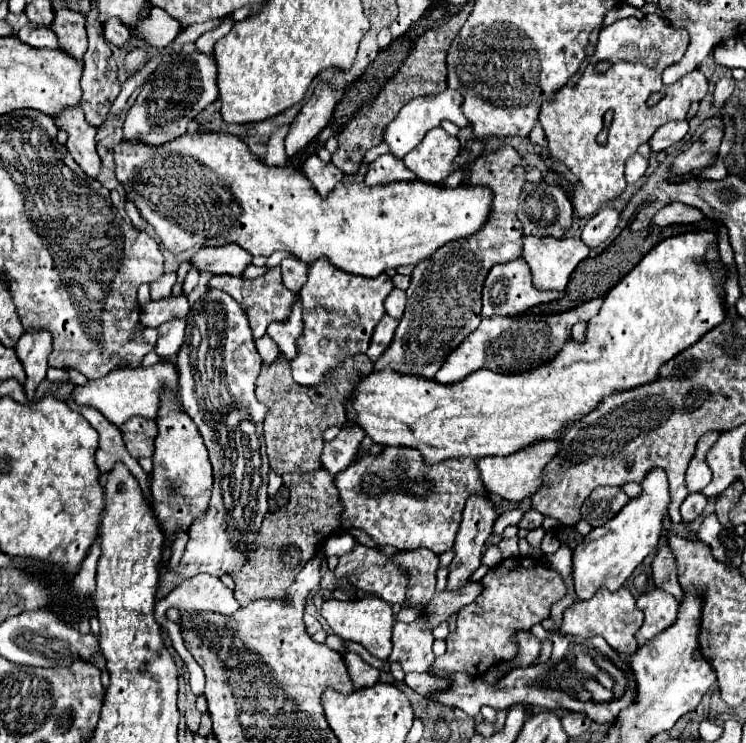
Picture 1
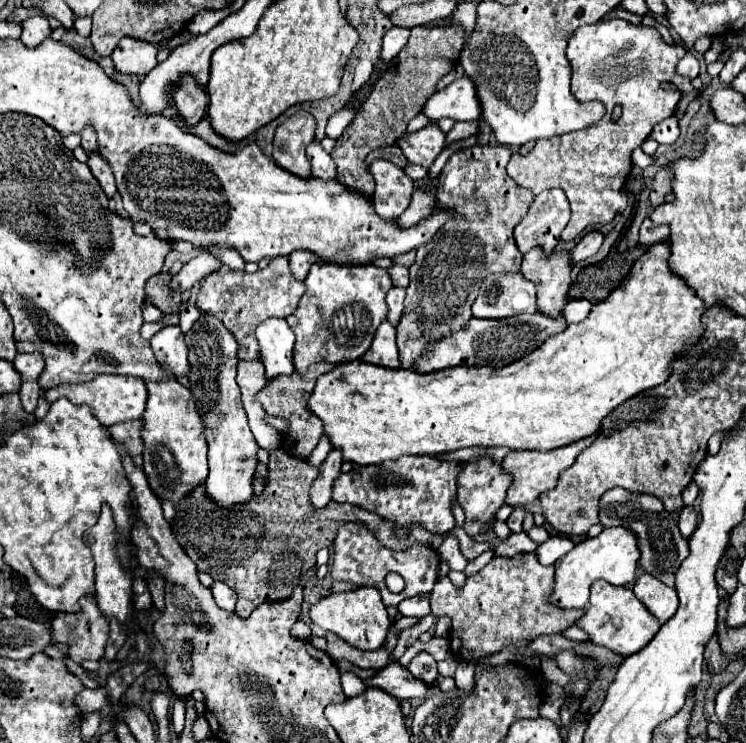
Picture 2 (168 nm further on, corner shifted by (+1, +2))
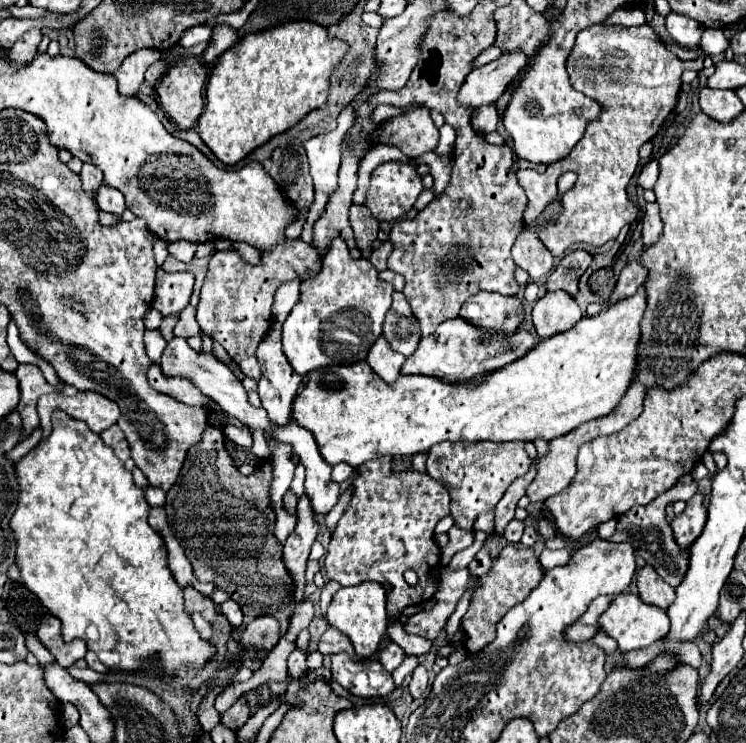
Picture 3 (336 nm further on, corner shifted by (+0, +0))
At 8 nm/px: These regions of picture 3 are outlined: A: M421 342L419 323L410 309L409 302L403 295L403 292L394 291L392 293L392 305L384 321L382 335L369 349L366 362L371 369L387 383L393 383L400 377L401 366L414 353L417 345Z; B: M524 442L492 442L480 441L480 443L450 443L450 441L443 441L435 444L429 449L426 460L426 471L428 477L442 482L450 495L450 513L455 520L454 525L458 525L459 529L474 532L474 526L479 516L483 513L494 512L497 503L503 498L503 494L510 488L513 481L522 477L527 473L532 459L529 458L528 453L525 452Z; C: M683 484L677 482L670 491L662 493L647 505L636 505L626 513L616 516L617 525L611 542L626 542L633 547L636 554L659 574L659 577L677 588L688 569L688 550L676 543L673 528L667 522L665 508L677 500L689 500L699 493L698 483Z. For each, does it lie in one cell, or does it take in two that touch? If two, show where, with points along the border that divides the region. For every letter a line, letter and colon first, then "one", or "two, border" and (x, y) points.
A: two, border (383, 334), (387, 343), (405, 358)
B: one
C: one

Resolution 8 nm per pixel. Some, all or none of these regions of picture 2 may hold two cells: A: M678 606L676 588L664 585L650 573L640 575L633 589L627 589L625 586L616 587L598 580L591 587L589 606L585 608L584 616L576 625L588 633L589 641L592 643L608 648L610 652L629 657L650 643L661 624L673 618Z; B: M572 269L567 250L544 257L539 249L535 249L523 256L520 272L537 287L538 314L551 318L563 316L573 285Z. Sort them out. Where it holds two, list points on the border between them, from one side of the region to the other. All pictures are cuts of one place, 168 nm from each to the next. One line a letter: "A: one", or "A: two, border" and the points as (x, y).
A: two, border (633, 589), (633, 594), (660, 624)
B: one

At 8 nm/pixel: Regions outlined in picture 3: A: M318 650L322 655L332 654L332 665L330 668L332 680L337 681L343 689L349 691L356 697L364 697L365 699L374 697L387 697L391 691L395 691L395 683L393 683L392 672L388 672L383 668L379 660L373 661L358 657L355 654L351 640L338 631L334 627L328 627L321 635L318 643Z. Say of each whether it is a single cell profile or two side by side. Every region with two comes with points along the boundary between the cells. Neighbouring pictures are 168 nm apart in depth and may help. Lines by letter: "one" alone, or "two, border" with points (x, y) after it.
A: two, border (332, 654), (344, 652), (355, 661), (364, 659)

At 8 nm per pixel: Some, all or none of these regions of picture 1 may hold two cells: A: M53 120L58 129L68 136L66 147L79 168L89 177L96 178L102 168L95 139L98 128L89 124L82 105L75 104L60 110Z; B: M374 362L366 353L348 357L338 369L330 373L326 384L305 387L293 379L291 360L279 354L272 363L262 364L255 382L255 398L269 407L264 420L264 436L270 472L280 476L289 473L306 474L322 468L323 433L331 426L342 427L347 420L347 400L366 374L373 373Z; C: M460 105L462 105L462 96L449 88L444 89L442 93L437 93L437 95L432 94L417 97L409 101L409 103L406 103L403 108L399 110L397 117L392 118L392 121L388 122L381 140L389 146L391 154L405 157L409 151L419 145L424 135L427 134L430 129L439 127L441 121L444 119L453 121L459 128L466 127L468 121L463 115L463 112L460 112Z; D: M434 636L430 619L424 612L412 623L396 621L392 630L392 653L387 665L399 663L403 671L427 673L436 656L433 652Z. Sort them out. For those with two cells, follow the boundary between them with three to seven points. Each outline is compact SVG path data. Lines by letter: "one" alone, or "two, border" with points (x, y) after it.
A: one
B: one
C: one
D: one

